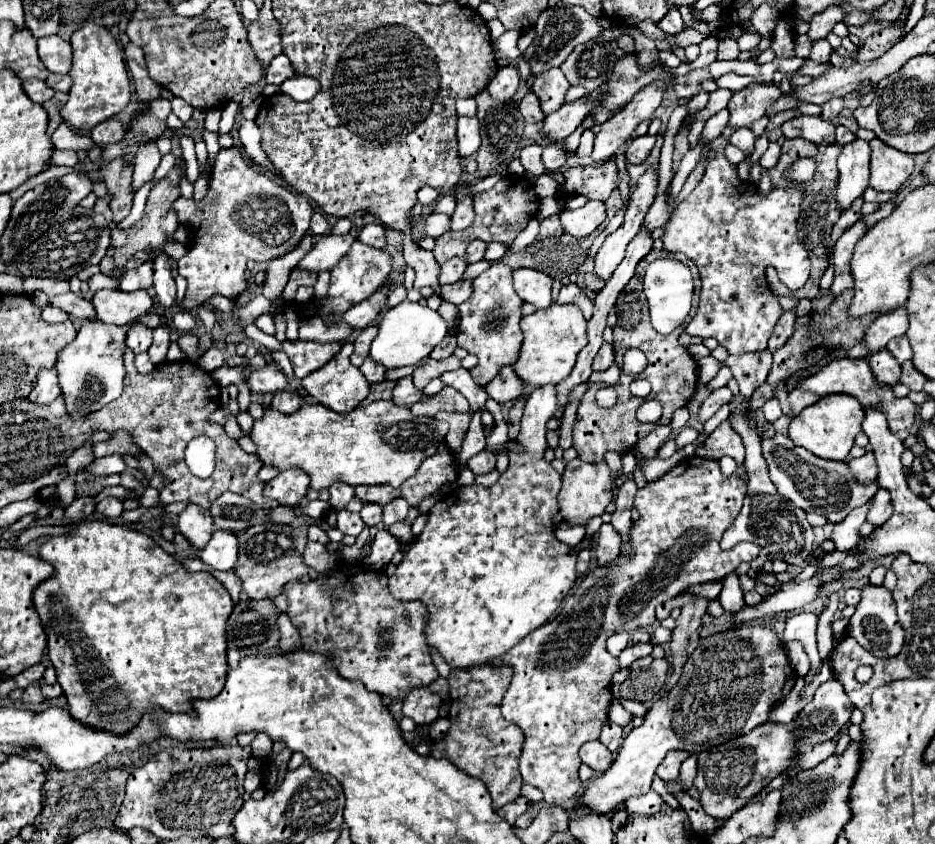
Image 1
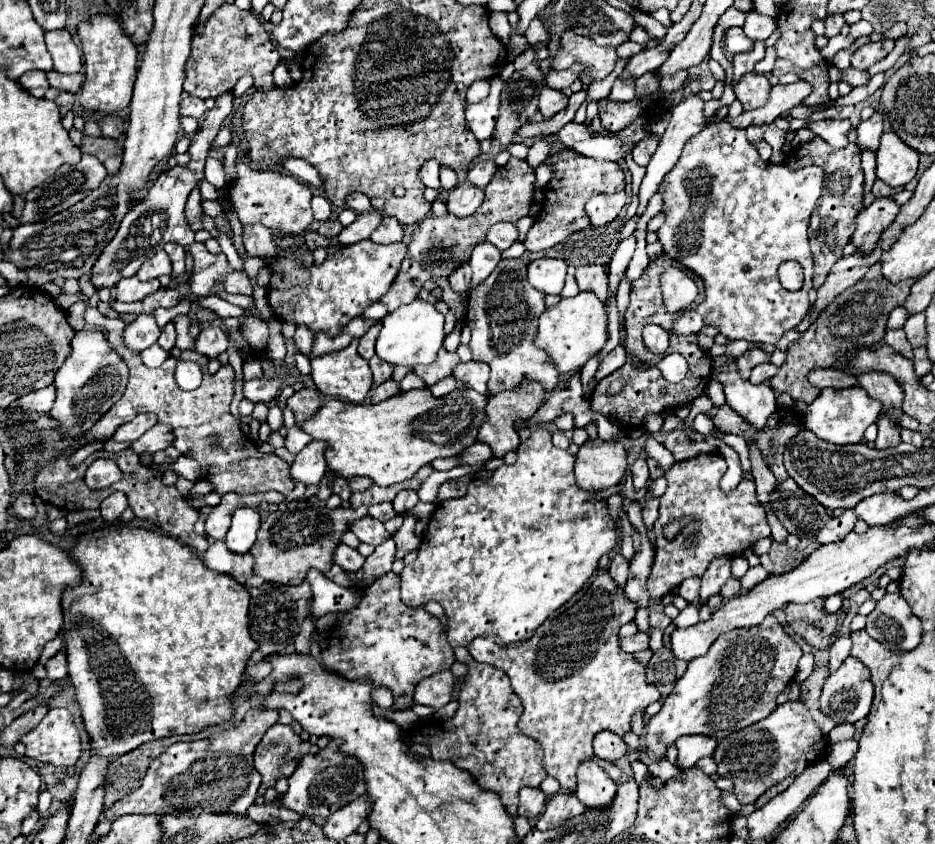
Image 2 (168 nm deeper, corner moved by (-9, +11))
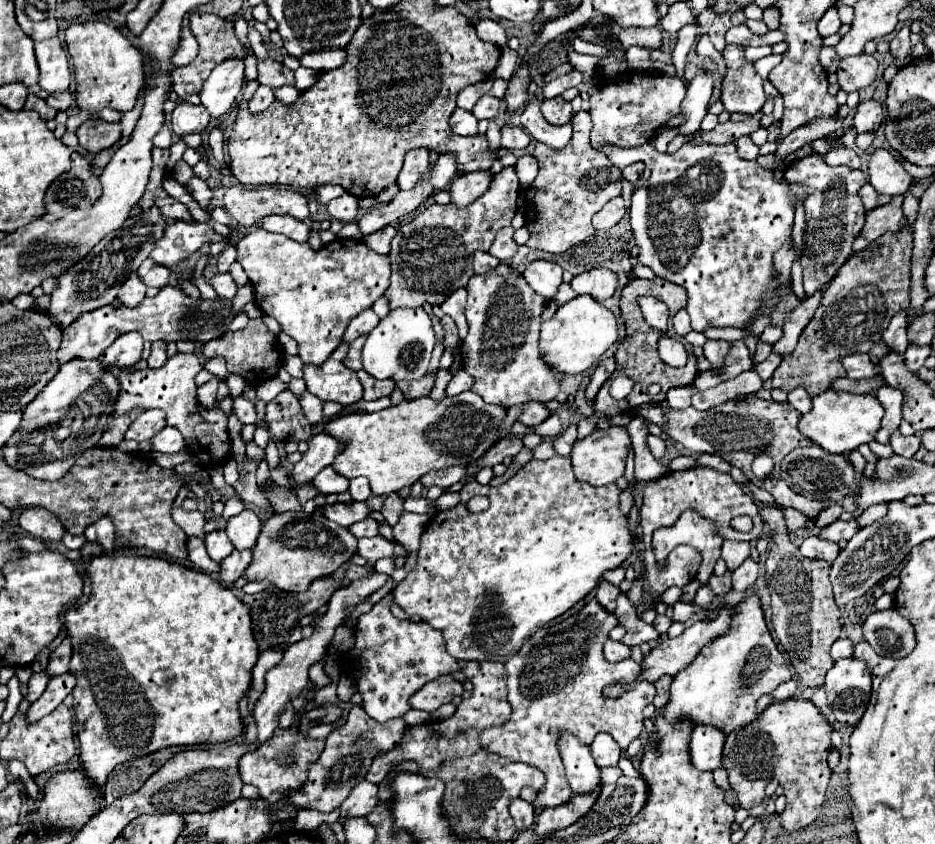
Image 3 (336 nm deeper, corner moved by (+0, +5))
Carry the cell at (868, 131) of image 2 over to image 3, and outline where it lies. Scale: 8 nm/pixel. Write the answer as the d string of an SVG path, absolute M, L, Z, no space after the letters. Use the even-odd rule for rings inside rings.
M865 100L859 104L855 114L855 130L857 132L877 132L883 124L883 106L875 100Z

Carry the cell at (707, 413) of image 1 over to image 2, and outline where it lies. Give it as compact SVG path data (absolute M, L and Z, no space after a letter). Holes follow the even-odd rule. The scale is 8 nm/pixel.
M750 348L744 356L738 358L738 370L740 370L742 378L748 378L748 376L750 376L750 370L752 370L756 364L762 364L762 362L770 362L770 354L766 354L766 352L760 350L760 348Z

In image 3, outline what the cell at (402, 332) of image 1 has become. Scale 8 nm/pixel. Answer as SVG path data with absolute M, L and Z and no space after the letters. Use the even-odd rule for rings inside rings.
M397 308L391 310L367 336L363 346L363 370L373 378L385 380L417 380L429 368L429 358L435 346L435 332L431 318L423 308Z

